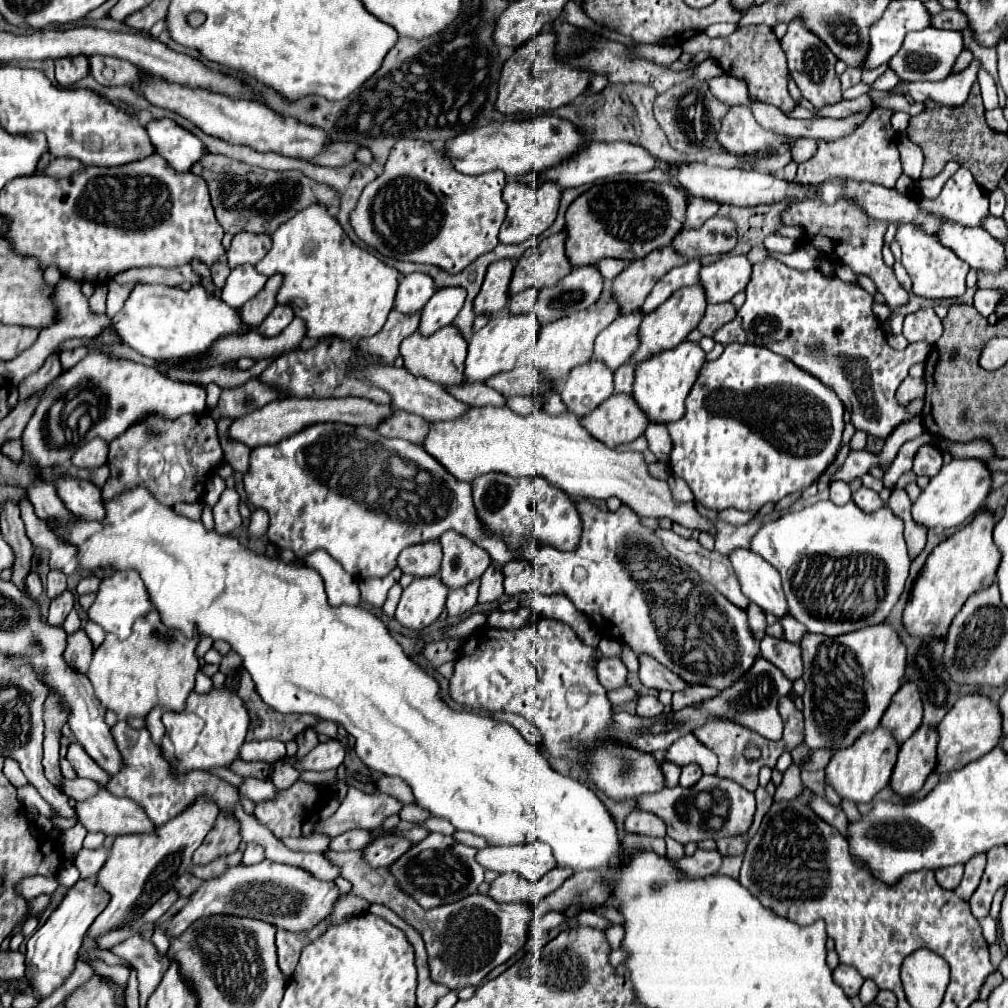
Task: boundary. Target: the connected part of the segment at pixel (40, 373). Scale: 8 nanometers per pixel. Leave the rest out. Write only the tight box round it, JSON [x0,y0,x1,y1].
[17,354,61,402]

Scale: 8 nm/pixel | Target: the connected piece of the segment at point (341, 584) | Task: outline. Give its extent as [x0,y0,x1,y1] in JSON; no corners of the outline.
[303,550,359,604]

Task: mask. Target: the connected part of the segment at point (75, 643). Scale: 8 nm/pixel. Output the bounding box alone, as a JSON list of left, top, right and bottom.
[63,630,93,674]

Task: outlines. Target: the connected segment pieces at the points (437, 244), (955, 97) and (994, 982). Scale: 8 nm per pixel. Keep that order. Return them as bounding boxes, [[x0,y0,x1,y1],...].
[[349,138,507,274],[891,60,979,106],[981,972,1003,1000]]

